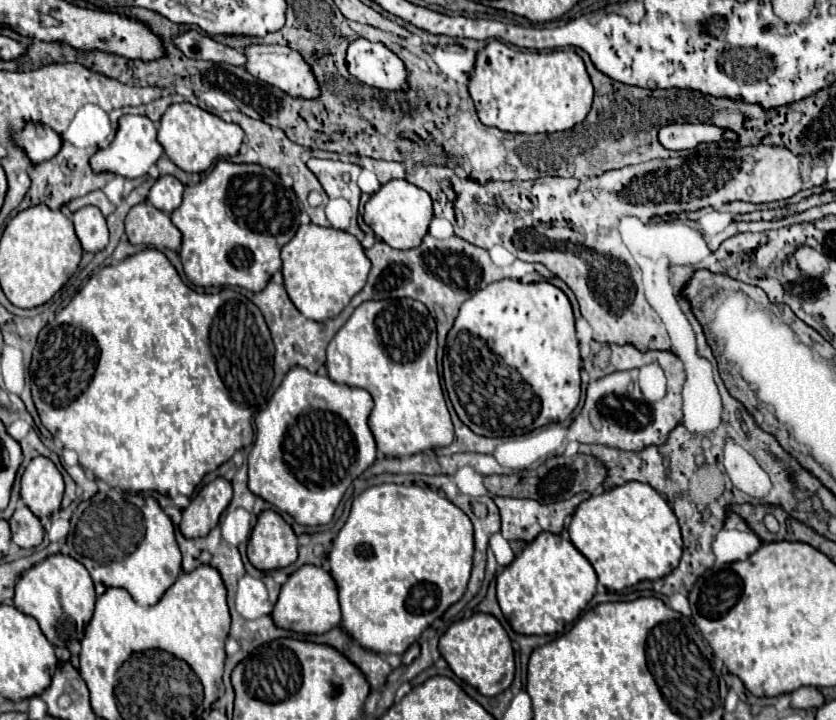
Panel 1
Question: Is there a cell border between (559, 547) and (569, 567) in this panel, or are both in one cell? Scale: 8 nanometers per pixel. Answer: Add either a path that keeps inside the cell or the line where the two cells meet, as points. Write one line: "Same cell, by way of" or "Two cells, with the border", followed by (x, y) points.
Same cell, by way of (564, 557)

